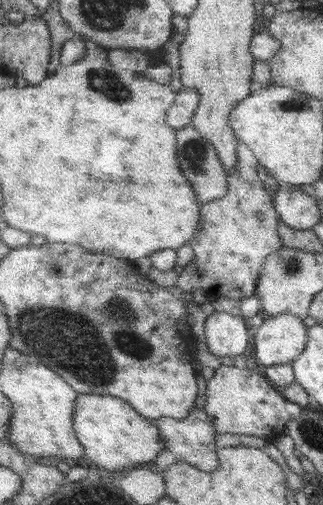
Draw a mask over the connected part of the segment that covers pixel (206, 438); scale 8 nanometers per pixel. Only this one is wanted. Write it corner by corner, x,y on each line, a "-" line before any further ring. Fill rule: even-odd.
197,408
185,420
164,417
157,420
156,425
168,442
168,450
175,453
179,460
188,462
205,472
216,472
220,469
221,459
217,447
217,430
211,419
205,408

